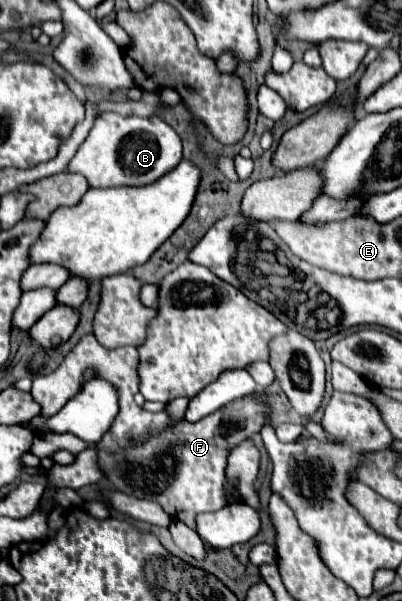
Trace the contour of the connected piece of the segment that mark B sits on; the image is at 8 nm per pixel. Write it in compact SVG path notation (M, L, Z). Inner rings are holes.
M103 112L97 116L89 136L71 158L67 172L87 178L89 188L113 186L147 186L171 172L181 162L181 138L157 116L121 116Z

